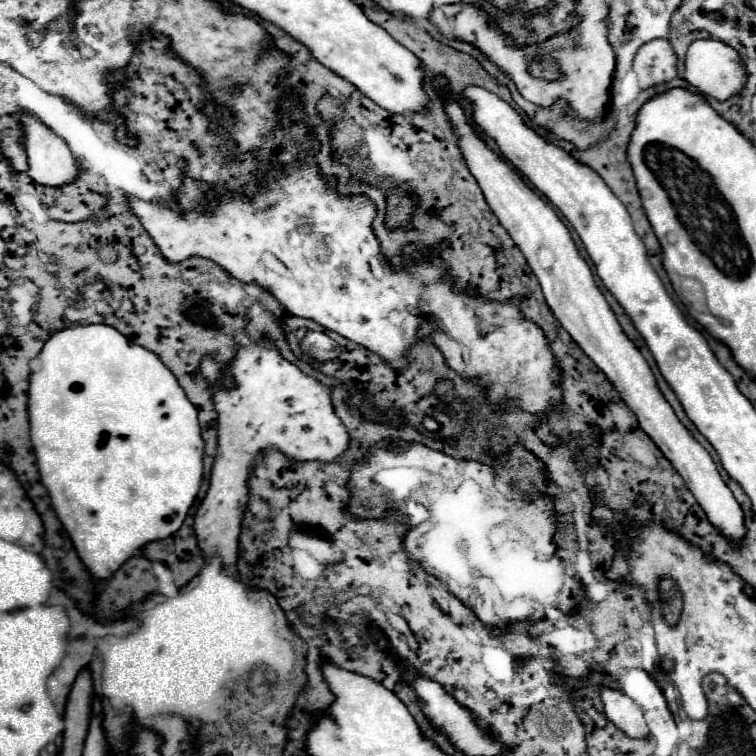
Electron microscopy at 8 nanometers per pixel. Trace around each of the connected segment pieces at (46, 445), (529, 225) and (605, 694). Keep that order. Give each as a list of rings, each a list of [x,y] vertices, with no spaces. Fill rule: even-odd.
[[[90,324],[90,326],[74,326],[62,332],[56,332],[48,338],[42,352],[38,354],[38,370],[32,372],[29,378],[28,416],[30,424],[30,440],[34,446],[36,465],[38,467],[40,482],[46,486],[56,516],[60,518],[62,526],[66,528],[68,536],[74,542],[74,548],[88,568],[92,580],[106,582],[112,574],[142,546],[154,540],[162,540],[172,536],[184,522],[190,506],[196,500],[202,482],[202,454],[204,442],[200,436],[198,424],[198,410],[188,402],[184,390],[178,386],[174,374],[158,360],[158,356],[142,346],[132,344],[126,336],[122,336],[116,328],[106,324]]]
[[[444,100],[444,112],[450,120],[450,126],[454,128],[454,134],[458,136],[458,148],[462,148],[462,156],[472,176],[478,180],[486,202],[526,256],[528,266],[536,274],[554,316],[574,338],[574,342],[586,352],[586,356],[608,376],[608,380],[620,392],[622,400],[634,410],[640,428],[656,442],[662,454],[684,478],[688,490],[704,508],[708,520],[724,536],[732,538],[732,542],[740,542],[744,536],[744,516],[740,504],[734,500],[730,488],[720,478],[710,454],[692,438],[692,434],[682,426],[670,404],[660,394],[648,362],[642,358],[638,348],[624,336],[610,304],[594,284],[592,270],[586,260],[582,260],[568,228],[562,224],[556,212],[526,186],[522,176],[486,146],[486,142],[478,136],[478,132],[466,118],[466,112],[458,100]]]
[[[602,686],[600,696],[604,702],[606,716],[622,732],[626,732],[630,738],[638,738],[638,740],[640,738],[644,740],[650,736],[650,726],[644,720],[644,712],[630,696],[626,696],[622,690],[616,690],[610,686]]]

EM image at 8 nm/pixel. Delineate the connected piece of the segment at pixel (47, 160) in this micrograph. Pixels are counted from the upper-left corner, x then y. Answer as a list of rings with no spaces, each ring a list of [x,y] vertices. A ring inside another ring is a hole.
[[[20,114],[18,120],[24,130],[24,150],[28,154],[28,166],[30,166],[28,176],[42,186],[70,184],[70,180],[78,176],[78,164],[74,164],[74,156],[70,156],[70,148],[66,148],[66,142],[32,114]]]

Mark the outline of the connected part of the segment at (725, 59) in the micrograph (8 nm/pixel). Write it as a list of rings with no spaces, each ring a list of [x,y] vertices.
[[[694,40],[688,48],[686,54],[686,72],[684,78],[688,80],[690,86],[694,86],[700,94],[704,96],[712,96],[720,102],[729,99],[737,92],[742,90],[744,82],[746,82],[746,70],[742,66],[742,60],[738,56],[738,52],[718,40]]]

